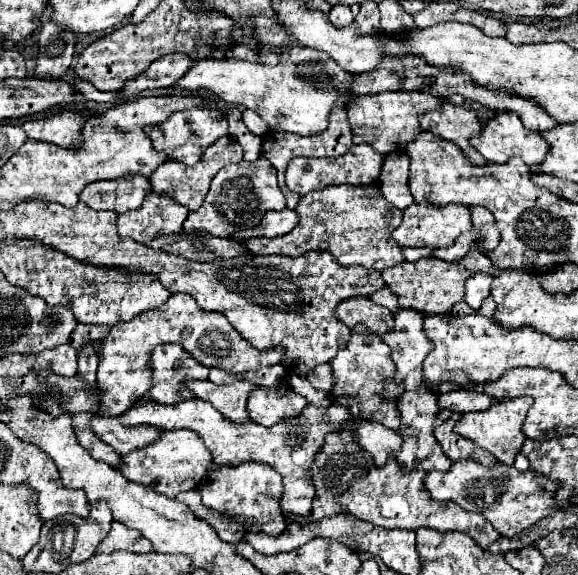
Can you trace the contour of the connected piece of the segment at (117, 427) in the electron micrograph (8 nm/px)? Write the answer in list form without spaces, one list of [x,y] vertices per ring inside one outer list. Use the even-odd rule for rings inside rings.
[[[115,417],[111,421],[93,419],[91,429],[99,435],[101,441],[111,445],[119,455],[127,455],[135,449],[143,449],[143,447],[155,443],[157,439],[161,439],[161,435],[165,433],[165,429],[159,429],[153,425],[127,427],[119,421],[119,417]]]

